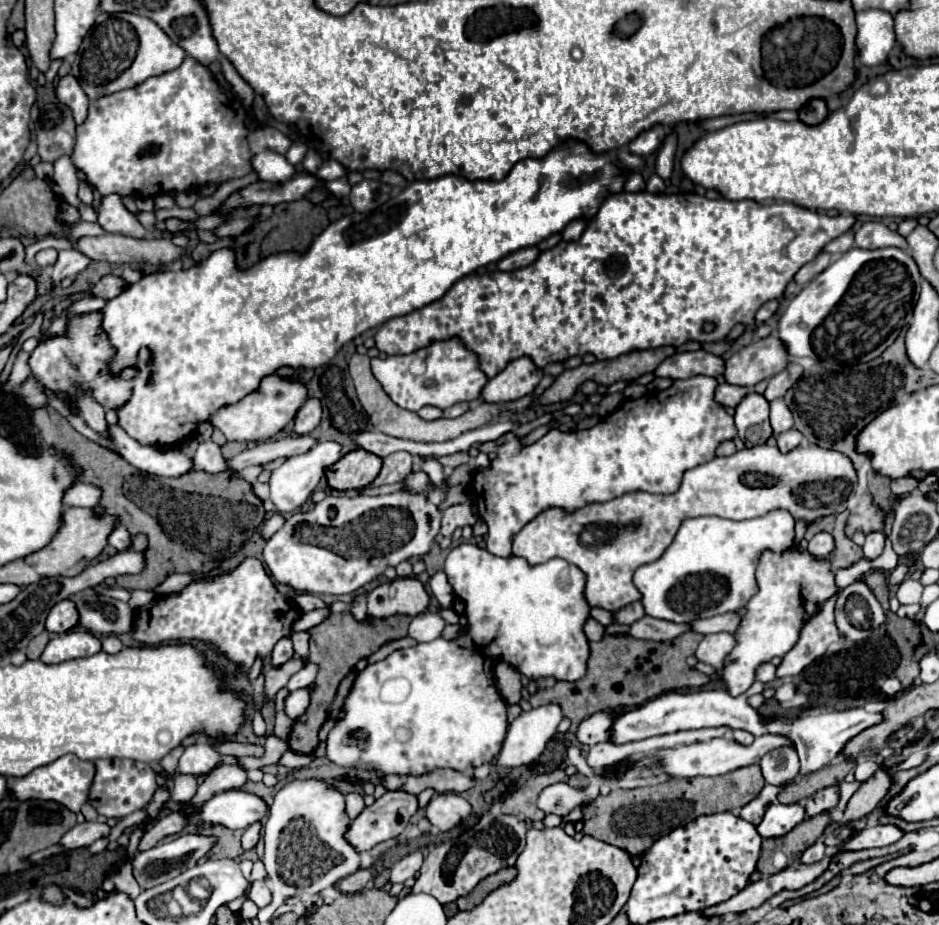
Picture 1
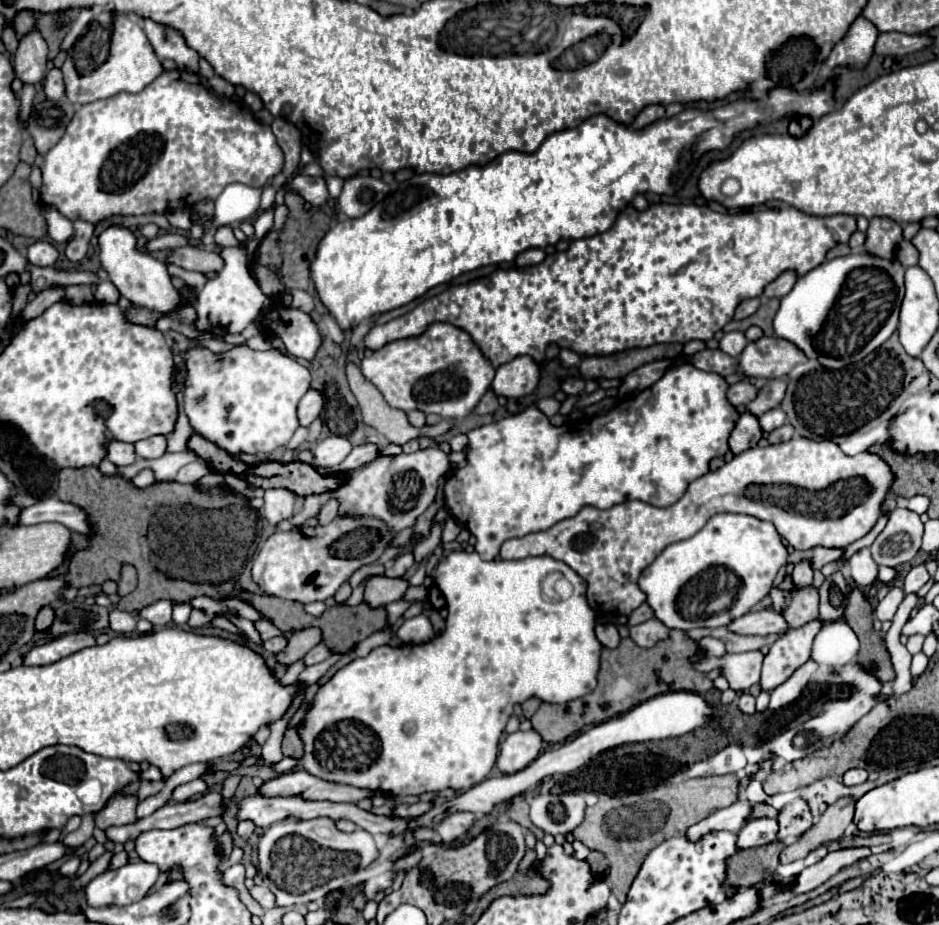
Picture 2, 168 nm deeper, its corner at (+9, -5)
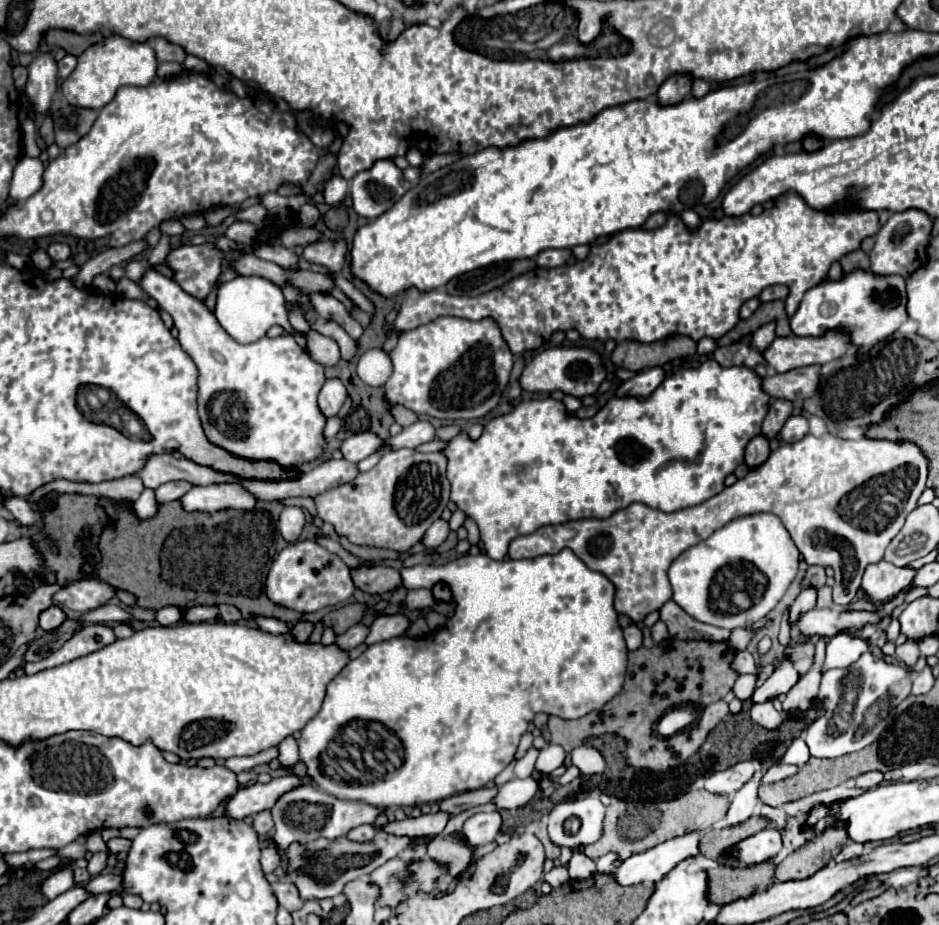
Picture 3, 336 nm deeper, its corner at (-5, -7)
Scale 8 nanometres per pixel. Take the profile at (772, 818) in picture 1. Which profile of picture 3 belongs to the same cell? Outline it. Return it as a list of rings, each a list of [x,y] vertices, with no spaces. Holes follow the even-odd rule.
[[[769,826],[757,834],[749,836],[741,844],[737,844],[737,848],[733,848],[731,852],[737,858],[741,858],[745,864],[759,864],[765,860],[773,860],[781,848],[783,848],[781,832],[773,826]]]

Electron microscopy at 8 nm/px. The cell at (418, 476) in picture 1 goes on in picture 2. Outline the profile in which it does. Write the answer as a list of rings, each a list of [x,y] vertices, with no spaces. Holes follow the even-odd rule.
[[[419,448],[413,454],[401,452],[397,456],[377,456],[369,464],[363,464],[361,468],[353,470],[353,474],[347,474],[345,482],[341,482],[335,490],[305,496],[301,516],[305,520],[317,516],[319,510],[327,504],[327,500],[335,498],[339,502],[339,516],[373,516],[383,520],[391,532],[401,532],[405,528],[415,526],[417,518],[433,502],[439,478],[451,472],[453,466],[441,448]]]

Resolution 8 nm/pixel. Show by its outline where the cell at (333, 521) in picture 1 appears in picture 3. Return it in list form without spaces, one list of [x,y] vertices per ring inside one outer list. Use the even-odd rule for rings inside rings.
[[[301,540],[279,552],[269,568],[265,592],[275,604],[307,614],[345,602],[355,592],[355,586],[351,580],[351,570],[337,554],[331,554],[313,540]]]

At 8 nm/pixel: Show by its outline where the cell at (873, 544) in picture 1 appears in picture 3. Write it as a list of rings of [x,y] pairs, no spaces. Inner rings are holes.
[[[885,560],[869,564],[863,574],[861,588],[867,592],[869,598],[877,602],[887,602],[901,590],[905,590],[913,582],[915,570],[897,568]]]

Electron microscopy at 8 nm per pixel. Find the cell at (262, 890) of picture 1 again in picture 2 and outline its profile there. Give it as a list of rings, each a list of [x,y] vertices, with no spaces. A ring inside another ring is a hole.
[[[253,886],[249,892],[263,908],[273,908],[275,906],[275,896],[267,886]]]

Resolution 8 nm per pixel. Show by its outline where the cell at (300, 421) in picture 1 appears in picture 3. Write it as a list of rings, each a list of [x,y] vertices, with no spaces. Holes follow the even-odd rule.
[[[333,378],[333,380],[327,380],[319,392],[319,410],[325,418],[331,418],[339,412],[339,408],[343,406],[347,398],[347,392],[345,392],[345,386],[341,384],[341,380]]]

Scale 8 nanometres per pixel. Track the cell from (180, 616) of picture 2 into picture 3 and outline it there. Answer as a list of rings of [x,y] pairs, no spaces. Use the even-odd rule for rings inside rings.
[[[229,604],[219,606],[219,616],[221,616],[223,622],[239,622],[243,618],[241,612],[235,606],[229,606]]]

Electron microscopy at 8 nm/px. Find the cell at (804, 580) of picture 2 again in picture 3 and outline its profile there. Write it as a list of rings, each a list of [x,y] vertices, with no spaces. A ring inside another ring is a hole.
[[[803,588],[801,594],[795,598],[795,602],[791,604],[791,614],[789,614],[789,622],[797,620],[799,614],[815,608],[817,602],[817,590],[815,588]]]

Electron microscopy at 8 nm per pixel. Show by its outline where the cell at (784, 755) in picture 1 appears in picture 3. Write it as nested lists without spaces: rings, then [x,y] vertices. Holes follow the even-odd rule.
[[[761,804],[761,814],[763,814],[765,818],[769,818],[769,820],[773,822],[773,826],[779,828],[779,830],[785,826],[787,814],[785,814],[783,808],[771,808],[769,804]]]

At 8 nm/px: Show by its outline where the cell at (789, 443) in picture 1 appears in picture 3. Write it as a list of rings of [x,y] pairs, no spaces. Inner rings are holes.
[[[791,416],[791,418],[785,422],[785,426],[781,428],[779,438],[781,438],[783,442],[795,442],[795,440],[801,440],[807,432],[809,432],[809,422],[807,422],[807,418],[803,418],[803,416]]]

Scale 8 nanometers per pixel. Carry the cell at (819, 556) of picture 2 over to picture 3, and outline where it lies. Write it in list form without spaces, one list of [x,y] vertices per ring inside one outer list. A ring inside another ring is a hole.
[[[809,566],[803,586],[813,586],[813,588],[821,588],[825,584],[825,568],[823,566]]]

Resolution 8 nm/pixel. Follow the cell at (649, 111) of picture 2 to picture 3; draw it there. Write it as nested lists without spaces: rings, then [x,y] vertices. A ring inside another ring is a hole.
[[[671,76],[665,80],[657,92],[657,100],[663,106],[679,104],[679,100],[685,100],[691,92],[691,76]]]

